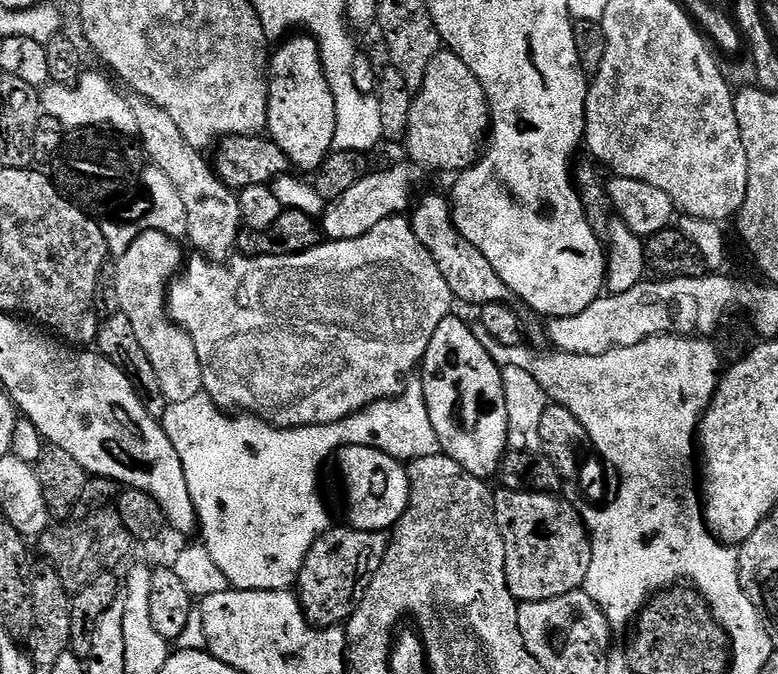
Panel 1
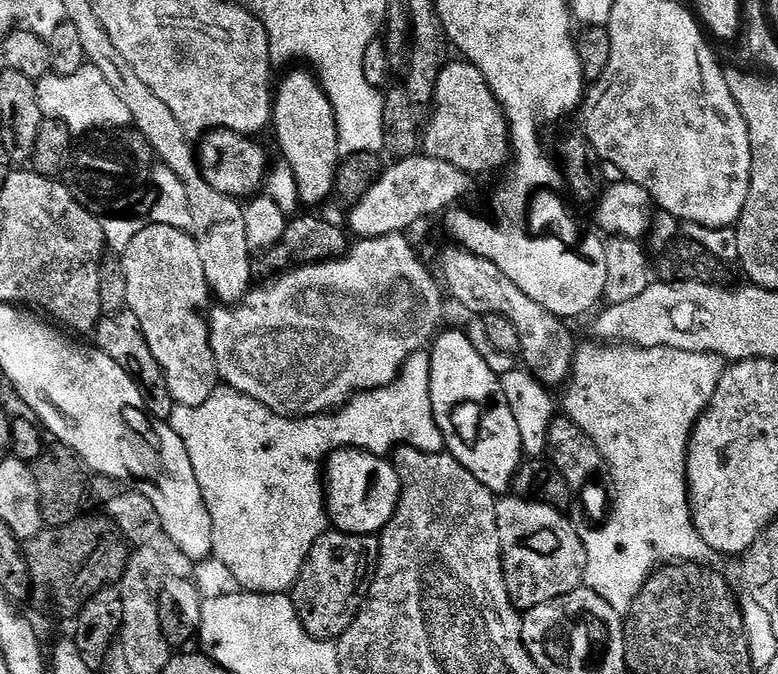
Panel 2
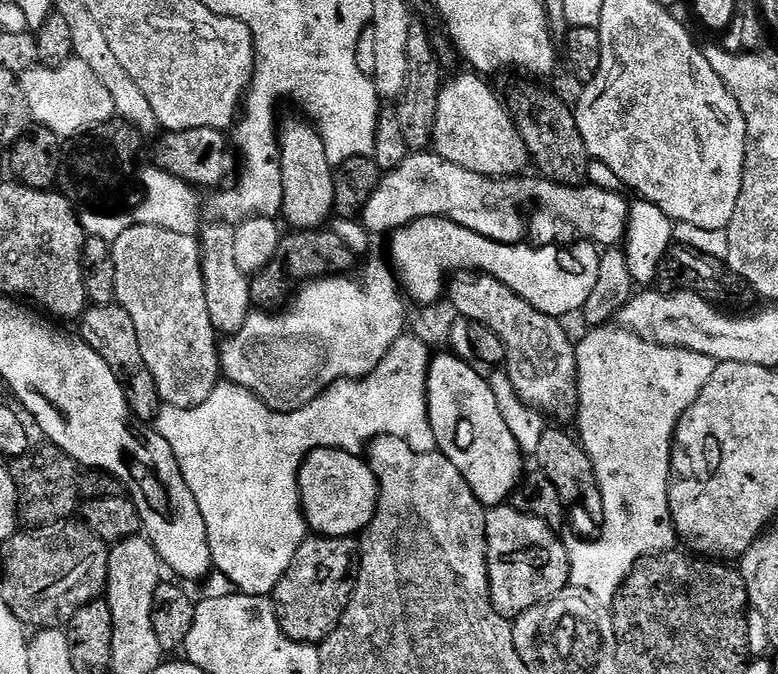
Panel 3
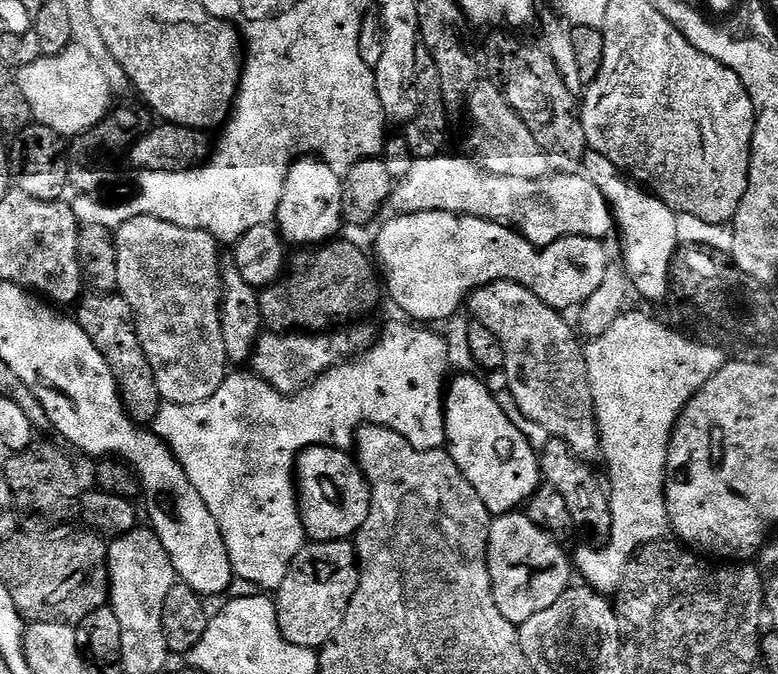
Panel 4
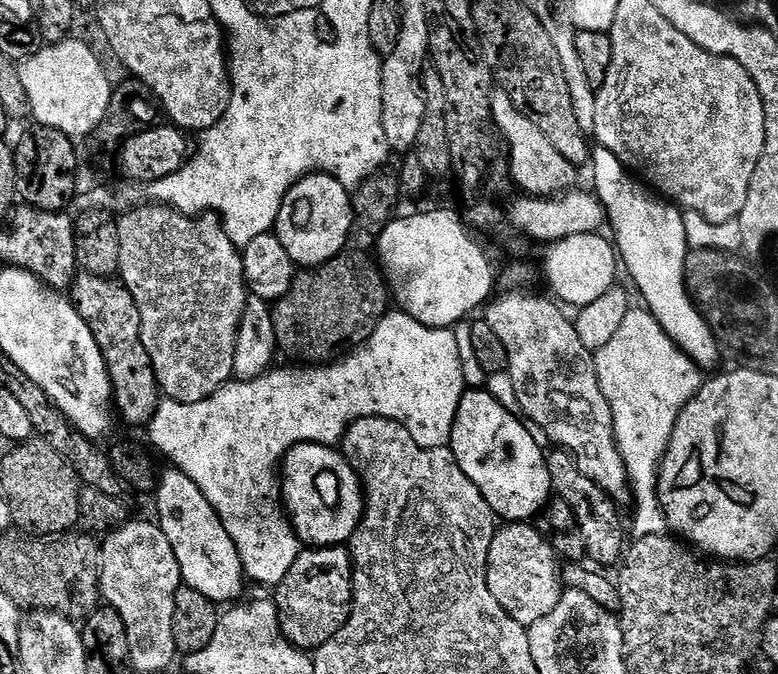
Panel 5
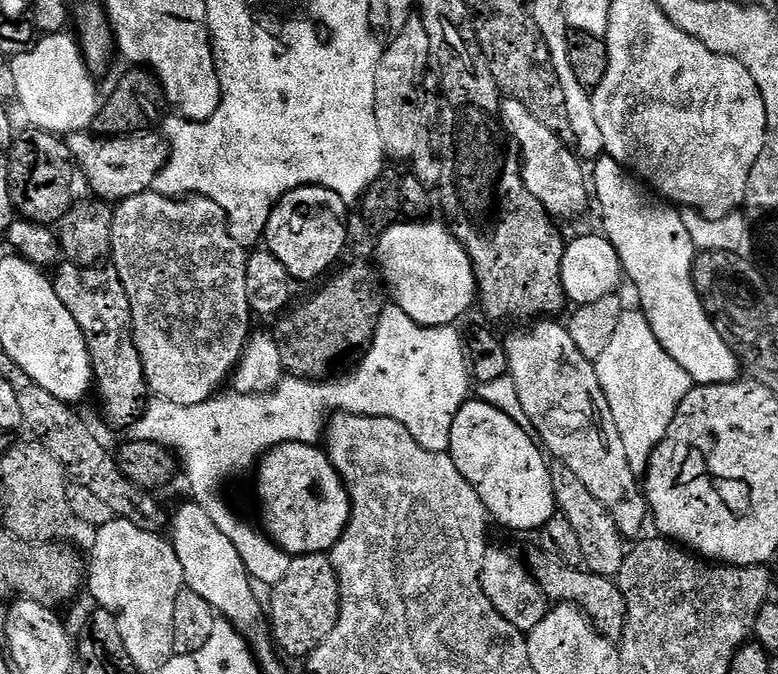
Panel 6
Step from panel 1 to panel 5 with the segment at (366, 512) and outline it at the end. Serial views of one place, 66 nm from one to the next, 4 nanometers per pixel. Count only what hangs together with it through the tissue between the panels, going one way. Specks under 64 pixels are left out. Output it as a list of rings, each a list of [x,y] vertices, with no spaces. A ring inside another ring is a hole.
[[[296,444],[282,458],[284,468],[284,504],[283,511],[301,545],[311,546],[316,550],[324,550],[329,546],[347,545],[354,533],[359,529],[360,519],[364,517],[364,490],[360,477],[348,464],[335,447],[326,444]]]

